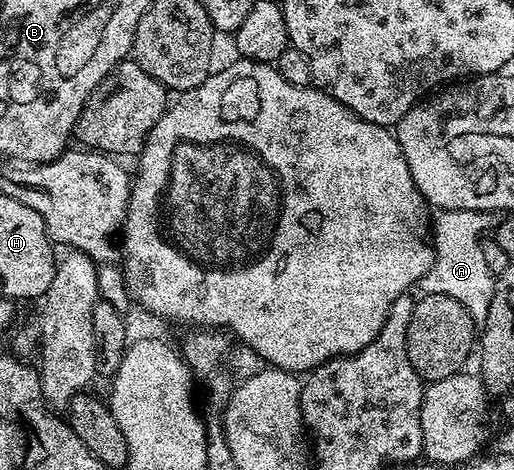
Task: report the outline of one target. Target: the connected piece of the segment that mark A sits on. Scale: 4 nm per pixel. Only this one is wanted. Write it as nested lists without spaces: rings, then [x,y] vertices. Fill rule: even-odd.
[[[440,210],[433,218],[433,257],[429,272],[418,282],[417,286],[423,294],[437,296],[453,296],[457,304],[461,304],[471,319],[481,324],[489,312],[489,300],[493,300],[493,288],[496,275],[489,272],[489,264],[485,264],[483,229],[487,226],[488,215],[481,210]]]

